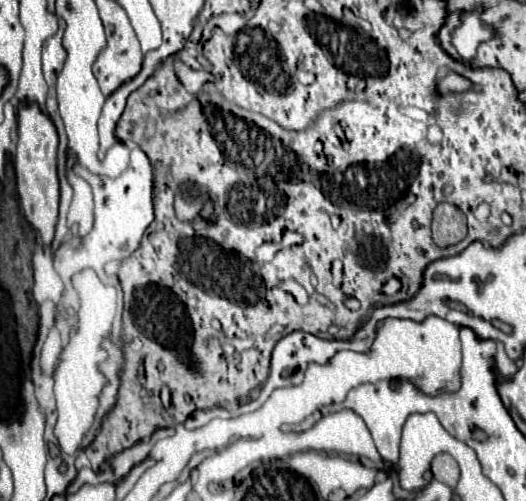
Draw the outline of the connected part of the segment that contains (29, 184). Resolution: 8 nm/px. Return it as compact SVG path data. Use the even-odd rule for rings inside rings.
M20 102L18 104L18 142L16 142L16 184L20 194L20 204L26 220L38 230L38 238L44 244L50 244L54 238L54 226L58 220L58 176L56 176L56 148L58 134L48 118L40 110L36 102Z

